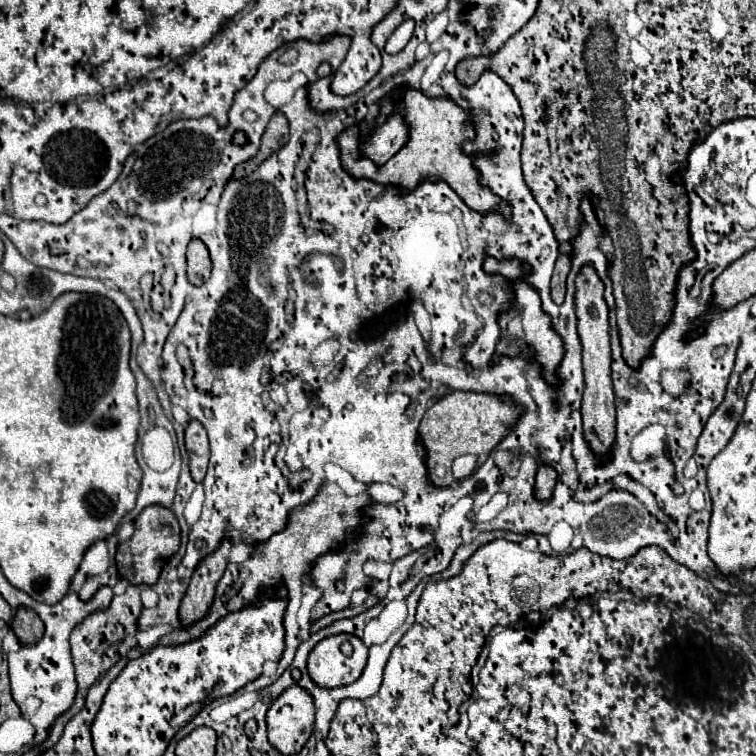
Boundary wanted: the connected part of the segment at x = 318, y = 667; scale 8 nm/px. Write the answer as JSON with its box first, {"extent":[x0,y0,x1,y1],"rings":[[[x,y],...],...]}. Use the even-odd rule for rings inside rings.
{"extent":[308,634,368,688],"rings":[[[334,634],[320,640],[308,656],[310,678],[322,688],[338,688],[352,684],[360,678],[368,660],[366,644],[352,634]],[[342,642],[350,642],[354,652],[344,656],[340,652]]]}

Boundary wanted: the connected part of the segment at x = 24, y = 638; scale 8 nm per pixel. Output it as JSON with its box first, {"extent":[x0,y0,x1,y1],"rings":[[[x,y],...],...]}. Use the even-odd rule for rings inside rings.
{"extent":[10,608,44,644],"rings":[[[16,608],[16,614],[10,622],[12,632],[20,640],[20,644],[34,644],[44,636],[44,624],[38,614],[30,608]]]}

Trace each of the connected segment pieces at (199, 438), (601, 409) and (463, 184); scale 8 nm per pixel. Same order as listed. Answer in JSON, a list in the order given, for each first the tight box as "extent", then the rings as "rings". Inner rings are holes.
[{"extent":[184,420,210,482],"rings":[[[190,420],[186,426],[184,434],[184,444],[186,452],[190,458],[190,472],[196,482],[202,482],[206,476],[208,468],[208,458],[210,458],[210,446],[208,446],[208,436],[204,426],[198,420]]]},{"extent":[576,264,616,456],"rings":[[[586,264],[576,276],[576,318],[578,318],[578,336],[582,344],[582,362],[584,362],[584,402],[582,402],[582,420],[584,436],[596,454],[606,456],[616,434],[616,408],[614,408],[614,390],[610,378],[610,336],[608,336],[608,304],[604,300],[604,284],[598,278],[594,266]]]},{"extent":[340,90,508,216],"rings":[[[406,90],[404,98],[396,104],[380,102],[380,116],[374,122],[362,122],[360,126],[354,126],[352,130],[340,134],[340,152],[344,154],[344,166],[348,166],[348,170],[352,170],[352,176],[356,178],[372,178],[374,182],[384,184],[396,182],[396,186],[408,186],[408,190],[414,190],[424,178],[444,178],[452,186],[452,190],[456,190],[456,194],[464,198],[464,202],[468,202],[472,210],[478,210],[482,214],[486,214],[488,210],[500,210],[504,216],[508,216],[508,206],[504,206],[504,202],[500,202],[500,198],[496,198],[496,194],[492,194],[488,188],[482,188],[478,184],[478,170],[472,166],[472,158],[462,154],[460,144],[468,138],[472,138],[472,126],[464,126],[464,110],[460,110],[452,100],[432,100],[418,90]],[[392,110],[404,110],[404,118],[408,118],[412,134],[408,146],[404,146],[400,154],[378,168],[372,160],[360,158],[356,154],[356,146],[360,144],[360,134],[368,134],[372,126],[376,126],[376,122],[384,122],[384,118],[388,118]]]}]

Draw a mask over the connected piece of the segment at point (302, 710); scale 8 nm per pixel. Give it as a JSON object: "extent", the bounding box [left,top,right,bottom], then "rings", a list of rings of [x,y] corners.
{"extent":[266,688,314,754],"rings":[[[286,688],[266,712],[268,740],[282,754],[298,754],[314,728],[314,700],[300,688]]]}

